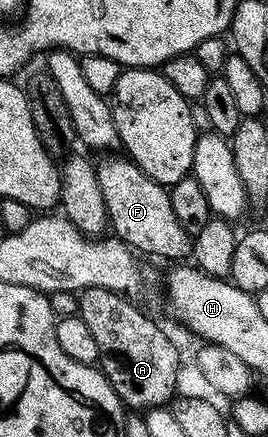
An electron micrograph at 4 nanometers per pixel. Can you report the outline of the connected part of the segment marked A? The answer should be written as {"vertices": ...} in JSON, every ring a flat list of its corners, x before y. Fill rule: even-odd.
{"vertices":[[94,286,82,291,78,295,78,316,85,320,86,326,91,330,97,340,99,353,98,365,109,380,113,392,121,400,125,400,132,411,146,412,156,408,163,408,176,397,175,381,179,378,179,350,171,343,171,338,146,314,134,306,130,297,113,292,109,288]]}

